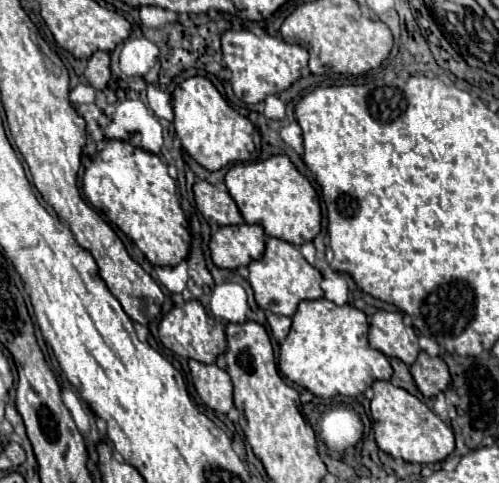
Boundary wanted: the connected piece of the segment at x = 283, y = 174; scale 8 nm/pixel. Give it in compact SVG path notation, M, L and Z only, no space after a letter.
M269 156L267 160L235 164L225 174L225 186L237 202L245 224L259 224L265 230L265 236L301 246L311 242L321 230L319 196L287 156Z

